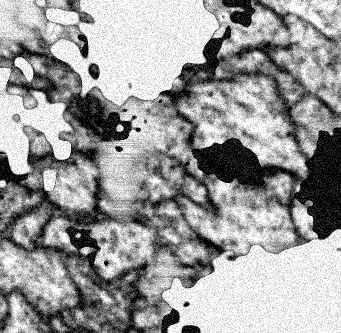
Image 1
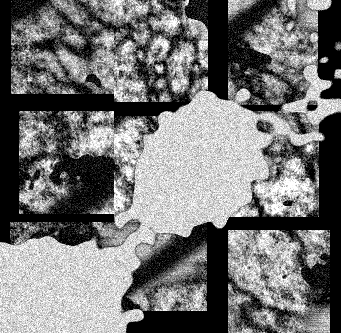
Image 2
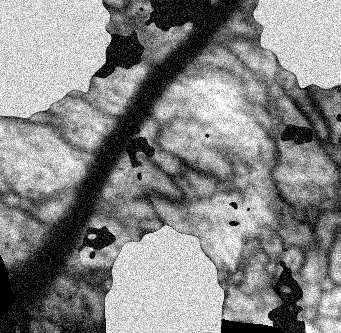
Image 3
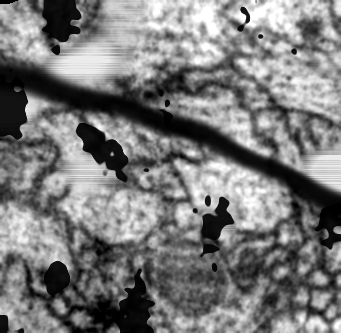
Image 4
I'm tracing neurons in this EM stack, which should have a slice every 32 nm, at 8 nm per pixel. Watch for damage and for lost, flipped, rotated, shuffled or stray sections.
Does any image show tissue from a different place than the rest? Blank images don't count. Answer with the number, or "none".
none

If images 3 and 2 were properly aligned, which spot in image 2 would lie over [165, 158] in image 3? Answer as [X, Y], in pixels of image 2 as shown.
[69, 5]

